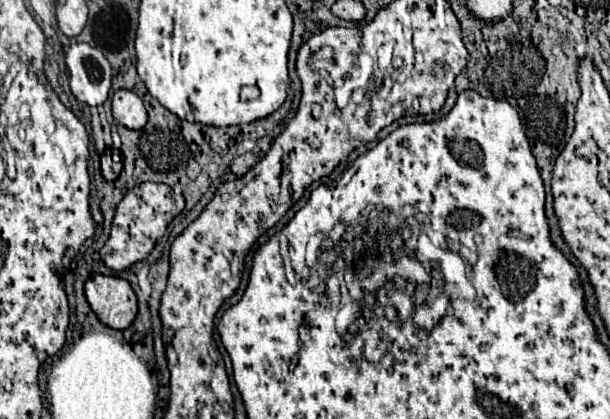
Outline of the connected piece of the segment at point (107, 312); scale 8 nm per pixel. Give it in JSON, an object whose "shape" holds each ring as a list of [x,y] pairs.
{"shape":[[[94,274],[86,280],[84,290],[92,310],[106,326],[124,330],[134,322],[138,314],[136,294],[124,278]]]}

